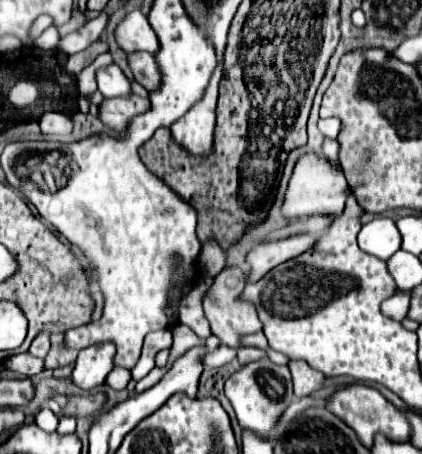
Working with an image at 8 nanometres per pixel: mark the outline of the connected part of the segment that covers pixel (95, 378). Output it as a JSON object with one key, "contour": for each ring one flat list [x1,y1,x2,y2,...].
{"contour":[[96,345,82,349,78,353,70,381,82,391,92,391,94,387,100,387,106,375,112,371,114,351,114,345]]}

